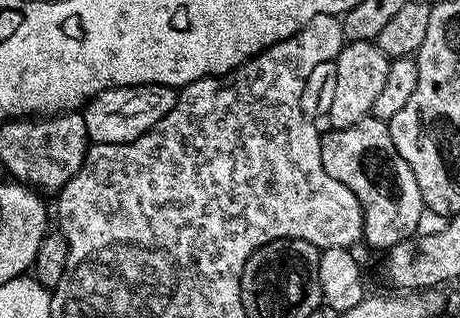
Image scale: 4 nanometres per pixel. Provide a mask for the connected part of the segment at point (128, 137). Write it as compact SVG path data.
M144 83L141 87L107 87L83 108L89 140L98 144L126 144L137 140L174 107L177 94L177 88L157 83Z

